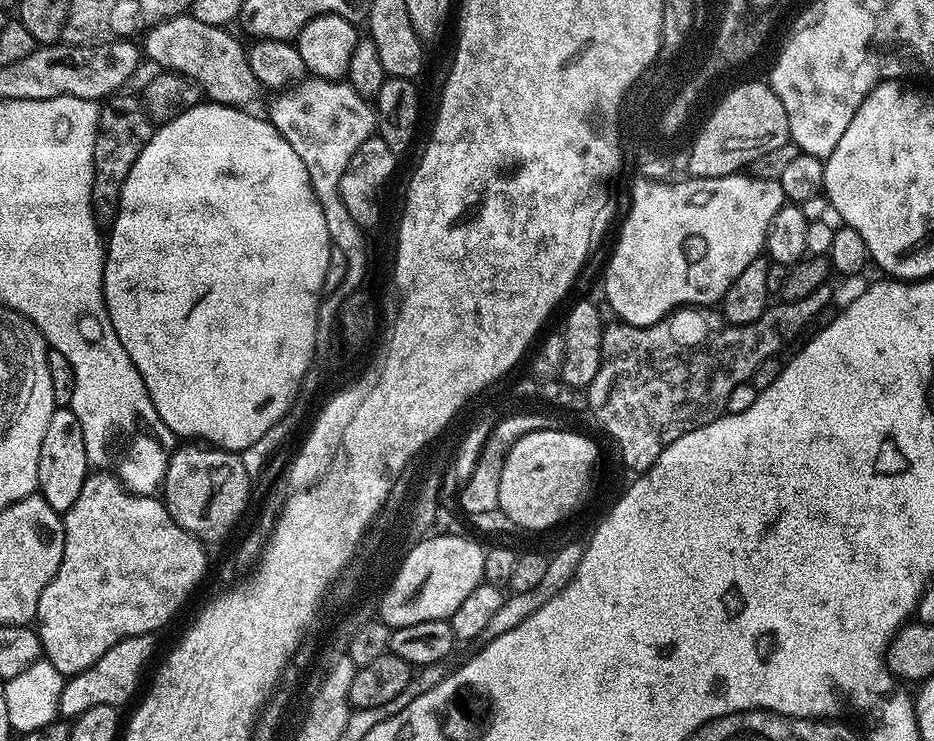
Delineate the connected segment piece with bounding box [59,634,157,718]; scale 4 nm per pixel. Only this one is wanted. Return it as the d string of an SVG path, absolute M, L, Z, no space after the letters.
M152 634L126 638L110 646L110 650L106 650L106 654L102 654L102 658L94 662L94 666L77 672L75 676L67 677L60 699L59 715L64 718L75 718L81 716L86 710L90 710L90 706L99 704L114 706L117 709L123 706L136 692L140 671L143 670L144 663L151 658L152 651L156 648L156 639L157 637Z

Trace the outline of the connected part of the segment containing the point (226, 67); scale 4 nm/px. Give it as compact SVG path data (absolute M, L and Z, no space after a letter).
M181 14L170 16L167 20L157 20L143 33L142 52L154 63L160 64L161 69L181 72L184 76L189 76L200 85L203 95L211 103L226 104L229 106L247 105L247 100L252 100L258 91L258 85L254 78L254 70L250 70L250 62L245 47L239 44L234 37L228 33L227 27L206 26L206 22L198 22L191 14Z

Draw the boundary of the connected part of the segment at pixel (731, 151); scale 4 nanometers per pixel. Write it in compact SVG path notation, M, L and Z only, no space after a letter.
M748 85L721 104L720 111L704 129L696 150L687 154L687 175L698 180L731 176L747 169L755 160L762 158L762 154L778 150L778 146L789 143L789 140L785 135L784 109L779 100L767 88Z

